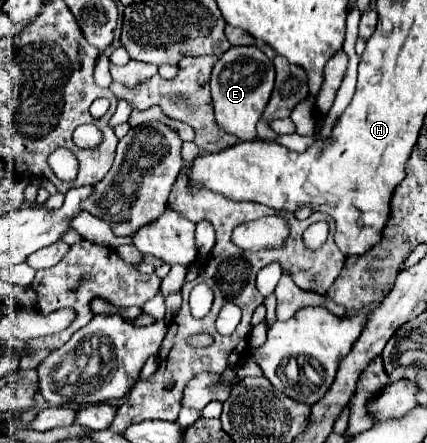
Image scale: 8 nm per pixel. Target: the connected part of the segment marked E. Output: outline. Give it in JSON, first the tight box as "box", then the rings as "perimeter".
{"box":[212,46,274,142],"perimeter":[[[232,46],[220,56],[212,70],[212,100],[216,122],[238,136],[242,142],[256,140],[256,122],[262,116],[274,86],[274,64],[266,54],[256,46]]]}

